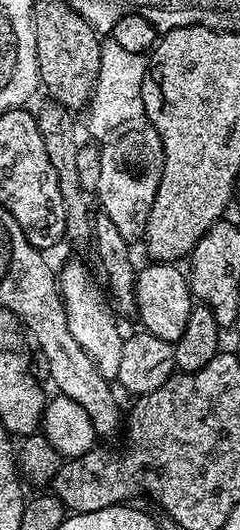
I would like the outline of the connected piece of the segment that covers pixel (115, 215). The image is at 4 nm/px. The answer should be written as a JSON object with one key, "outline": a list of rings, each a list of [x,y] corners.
{"outline":[[[137,123],[126,128],[116,139],[106,140],[100,150],[101,168],[99,187],[95,190],[96,204],[98,201],[99,209],[115,223],[123,239],[133,243],[136,237],[138,240],[145,232],[149,212],[159,191],[159,179],[163,179],[163,143],[154,125]]]}

